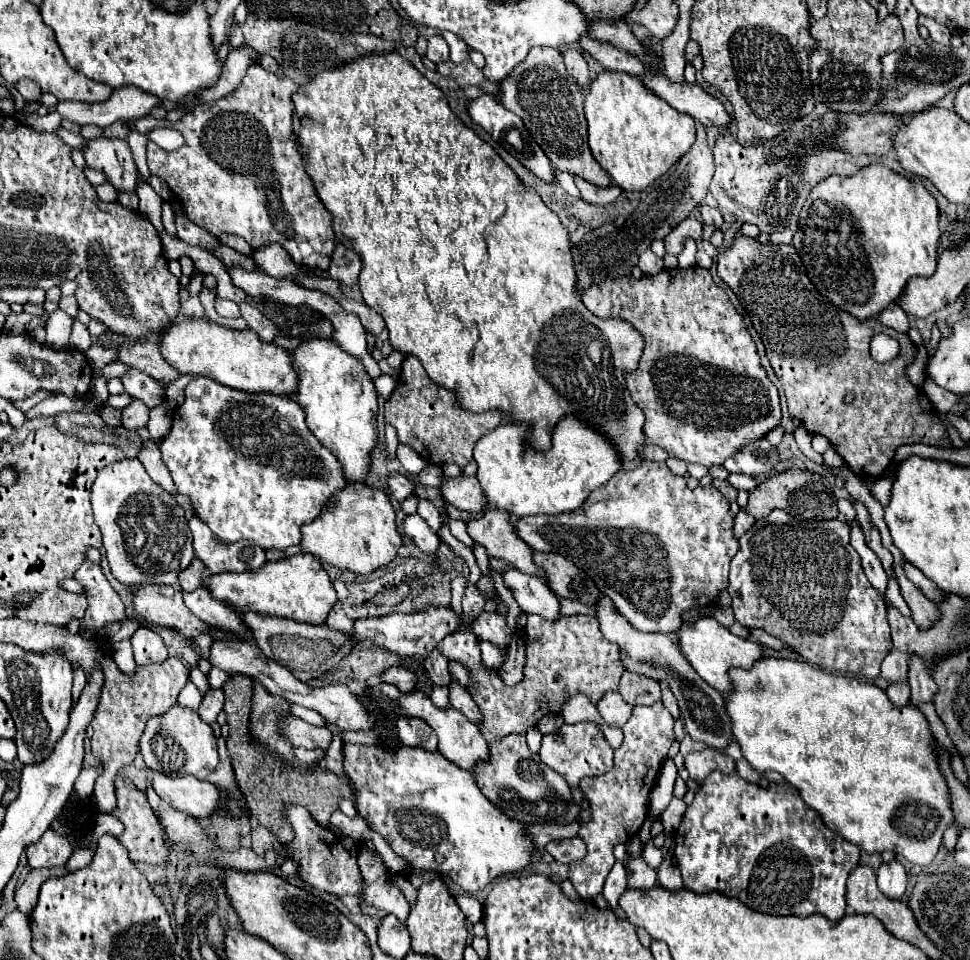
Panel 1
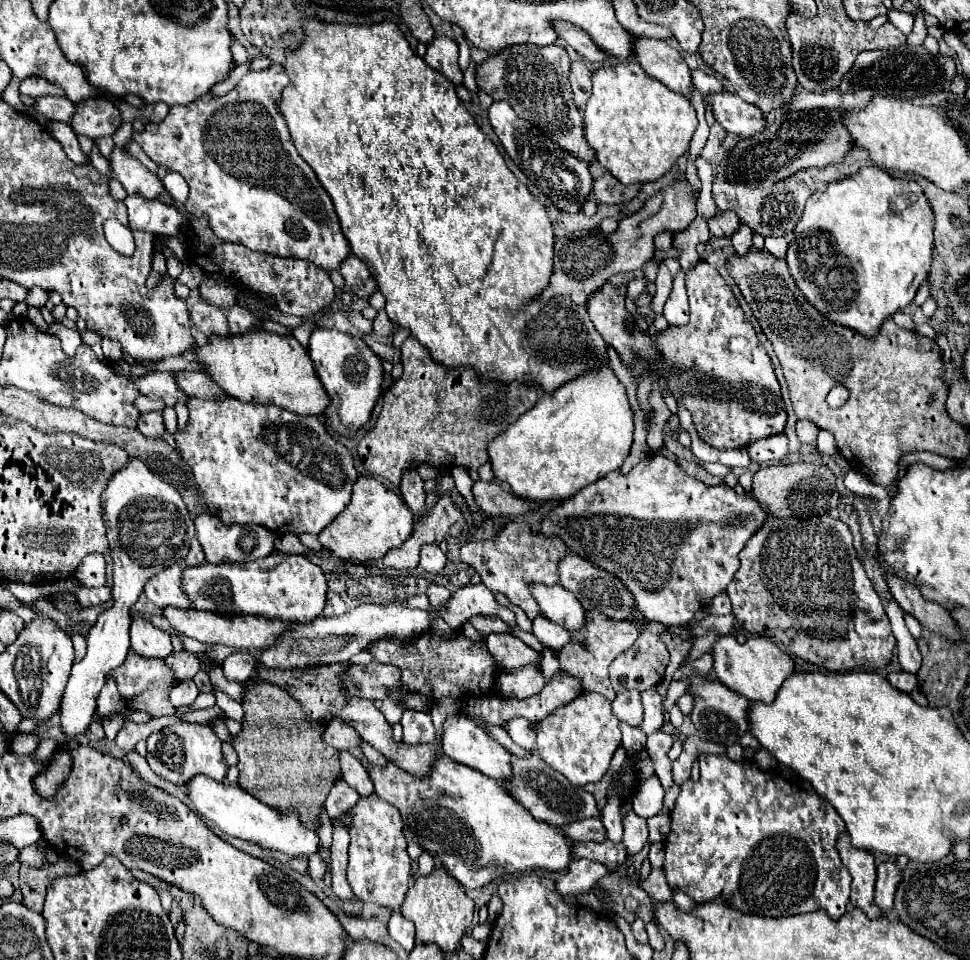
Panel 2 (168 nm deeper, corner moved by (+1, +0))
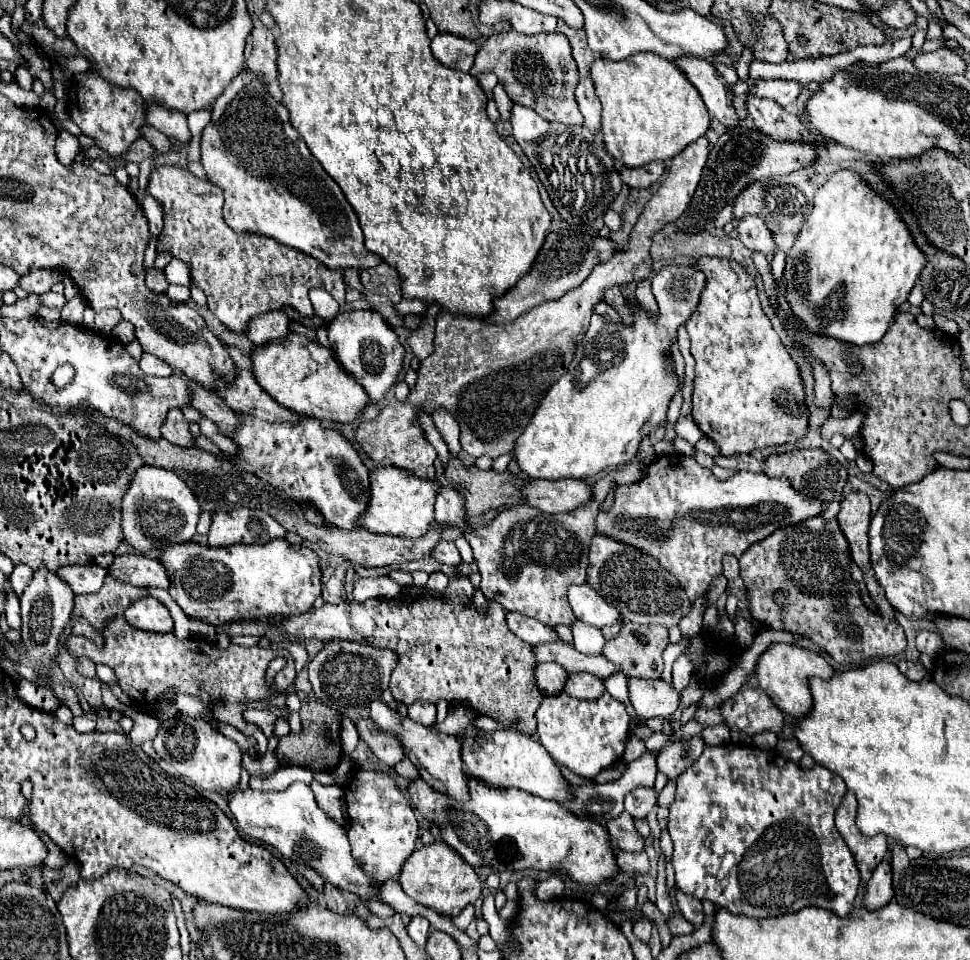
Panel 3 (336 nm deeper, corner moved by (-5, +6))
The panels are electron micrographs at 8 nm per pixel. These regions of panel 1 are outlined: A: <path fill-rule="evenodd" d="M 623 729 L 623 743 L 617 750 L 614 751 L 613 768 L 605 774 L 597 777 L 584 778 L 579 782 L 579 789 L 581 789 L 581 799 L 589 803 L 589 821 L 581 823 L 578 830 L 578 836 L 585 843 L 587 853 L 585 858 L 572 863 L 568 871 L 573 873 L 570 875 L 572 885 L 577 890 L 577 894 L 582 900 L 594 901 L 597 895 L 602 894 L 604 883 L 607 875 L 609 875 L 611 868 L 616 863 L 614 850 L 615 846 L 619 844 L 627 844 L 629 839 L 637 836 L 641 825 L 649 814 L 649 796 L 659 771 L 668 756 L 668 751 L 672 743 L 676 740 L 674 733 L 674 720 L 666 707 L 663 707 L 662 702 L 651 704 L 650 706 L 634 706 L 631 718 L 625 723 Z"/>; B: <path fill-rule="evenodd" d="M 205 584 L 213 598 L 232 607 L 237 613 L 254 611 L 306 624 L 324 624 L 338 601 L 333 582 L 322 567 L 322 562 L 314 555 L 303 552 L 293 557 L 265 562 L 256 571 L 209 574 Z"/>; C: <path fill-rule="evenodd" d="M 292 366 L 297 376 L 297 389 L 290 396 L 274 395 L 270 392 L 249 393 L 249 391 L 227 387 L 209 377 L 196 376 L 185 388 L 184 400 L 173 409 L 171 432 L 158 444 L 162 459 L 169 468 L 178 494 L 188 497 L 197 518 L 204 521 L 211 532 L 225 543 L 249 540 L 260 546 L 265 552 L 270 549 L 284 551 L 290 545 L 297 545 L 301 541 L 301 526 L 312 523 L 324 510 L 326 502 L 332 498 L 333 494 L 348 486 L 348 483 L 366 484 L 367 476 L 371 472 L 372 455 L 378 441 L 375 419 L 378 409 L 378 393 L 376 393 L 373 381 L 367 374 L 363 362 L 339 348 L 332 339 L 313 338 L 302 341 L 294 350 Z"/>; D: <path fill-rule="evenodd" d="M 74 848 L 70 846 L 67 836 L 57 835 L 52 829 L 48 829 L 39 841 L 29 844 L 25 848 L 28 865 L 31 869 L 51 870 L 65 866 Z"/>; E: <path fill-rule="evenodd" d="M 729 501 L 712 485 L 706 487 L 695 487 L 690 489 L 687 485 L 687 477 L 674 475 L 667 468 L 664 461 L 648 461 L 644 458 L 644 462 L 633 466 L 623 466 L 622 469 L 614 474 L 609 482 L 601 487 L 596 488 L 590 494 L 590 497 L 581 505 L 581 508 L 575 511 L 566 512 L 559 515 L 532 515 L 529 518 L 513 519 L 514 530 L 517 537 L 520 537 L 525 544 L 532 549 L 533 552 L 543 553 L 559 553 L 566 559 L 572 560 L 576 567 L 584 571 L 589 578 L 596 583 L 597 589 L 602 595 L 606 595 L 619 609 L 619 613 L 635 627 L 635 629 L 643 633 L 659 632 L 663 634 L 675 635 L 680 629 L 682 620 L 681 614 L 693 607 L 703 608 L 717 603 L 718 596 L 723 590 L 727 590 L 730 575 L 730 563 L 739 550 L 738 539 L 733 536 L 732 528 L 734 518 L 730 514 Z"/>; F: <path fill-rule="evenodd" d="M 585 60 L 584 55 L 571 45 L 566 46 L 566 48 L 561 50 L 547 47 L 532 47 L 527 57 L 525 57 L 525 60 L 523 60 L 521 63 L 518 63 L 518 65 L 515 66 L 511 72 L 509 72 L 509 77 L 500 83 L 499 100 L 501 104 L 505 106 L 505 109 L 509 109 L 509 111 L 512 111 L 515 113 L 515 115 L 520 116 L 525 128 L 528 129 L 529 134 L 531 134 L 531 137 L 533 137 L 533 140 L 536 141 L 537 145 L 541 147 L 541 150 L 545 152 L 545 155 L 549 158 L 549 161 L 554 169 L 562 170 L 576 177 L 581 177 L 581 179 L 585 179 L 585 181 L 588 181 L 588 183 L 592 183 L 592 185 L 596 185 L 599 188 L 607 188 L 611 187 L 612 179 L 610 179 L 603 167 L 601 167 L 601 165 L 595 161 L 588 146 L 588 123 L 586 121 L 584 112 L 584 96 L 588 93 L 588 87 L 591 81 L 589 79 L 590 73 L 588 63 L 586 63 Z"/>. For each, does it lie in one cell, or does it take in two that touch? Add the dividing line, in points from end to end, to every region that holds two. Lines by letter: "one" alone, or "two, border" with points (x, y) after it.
A: one
B: one
C: two, border (293, 395), (293, 398), (302, 410), (308, 429), (338, 461), (341, 473), (347, 484)
D: one
E: one
F: two, border (561, 50), (565, 69), (585, 94)

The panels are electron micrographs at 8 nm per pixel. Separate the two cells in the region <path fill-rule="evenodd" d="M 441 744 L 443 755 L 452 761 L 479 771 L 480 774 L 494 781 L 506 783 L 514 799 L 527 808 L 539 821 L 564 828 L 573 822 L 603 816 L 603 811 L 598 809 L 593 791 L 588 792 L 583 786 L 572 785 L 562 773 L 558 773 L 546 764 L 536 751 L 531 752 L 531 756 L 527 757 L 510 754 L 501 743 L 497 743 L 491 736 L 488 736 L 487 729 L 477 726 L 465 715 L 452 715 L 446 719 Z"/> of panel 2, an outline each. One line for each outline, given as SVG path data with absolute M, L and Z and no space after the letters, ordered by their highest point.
M457 714L448 717L444 722L441 736L443 755L465 767L479 771L494 781L507 783L512 779L512 754L501 743L488 736L487 729L477 726L476 723L465 715Z
M531 752L531 756L527 757L512 754L511 760L513 776L506 783L507 789L535 819L564 828L573 822L603 816L603 811L598 809L593 791L588 792L583 786L572 785L562 773L558 773L546 764L538 752Z

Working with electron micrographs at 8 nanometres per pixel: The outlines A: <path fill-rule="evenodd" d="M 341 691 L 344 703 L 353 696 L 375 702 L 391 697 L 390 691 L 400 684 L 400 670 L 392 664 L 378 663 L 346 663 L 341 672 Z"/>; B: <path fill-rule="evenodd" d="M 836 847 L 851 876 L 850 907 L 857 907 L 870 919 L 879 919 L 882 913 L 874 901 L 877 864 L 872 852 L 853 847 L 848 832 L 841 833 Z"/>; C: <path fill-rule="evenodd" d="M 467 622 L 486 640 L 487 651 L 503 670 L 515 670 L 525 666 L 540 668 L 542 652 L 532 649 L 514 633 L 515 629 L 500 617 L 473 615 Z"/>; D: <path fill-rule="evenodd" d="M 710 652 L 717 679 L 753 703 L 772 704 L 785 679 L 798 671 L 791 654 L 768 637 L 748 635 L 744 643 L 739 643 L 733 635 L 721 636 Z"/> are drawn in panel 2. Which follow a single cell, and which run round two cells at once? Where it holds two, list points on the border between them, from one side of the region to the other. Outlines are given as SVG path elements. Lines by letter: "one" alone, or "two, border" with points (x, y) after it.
A: one
B: one
C: two, border (513, 633), (491, 632), (484, 637)
D: one

